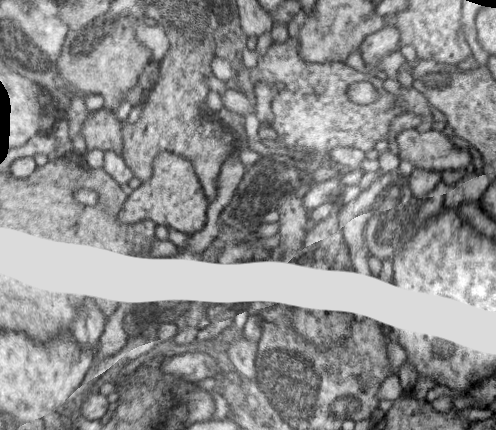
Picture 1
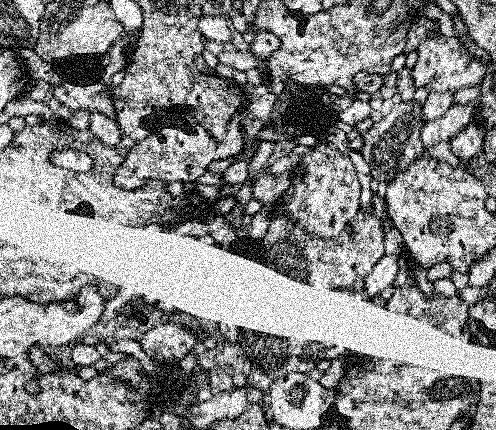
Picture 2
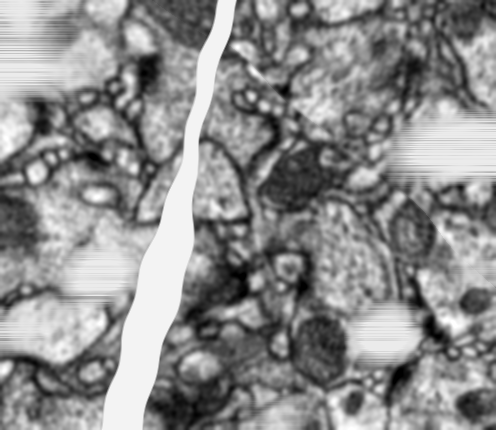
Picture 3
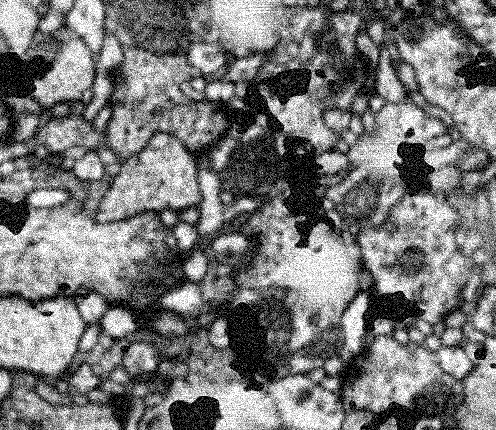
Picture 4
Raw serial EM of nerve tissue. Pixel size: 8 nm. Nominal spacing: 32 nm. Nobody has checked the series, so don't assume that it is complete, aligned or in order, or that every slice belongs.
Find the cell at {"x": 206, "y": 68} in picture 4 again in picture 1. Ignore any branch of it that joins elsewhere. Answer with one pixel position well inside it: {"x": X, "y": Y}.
{"x": 223, "y": 70}

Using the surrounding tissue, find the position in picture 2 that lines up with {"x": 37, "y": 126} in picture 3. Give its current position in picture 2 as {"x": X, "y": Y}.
{"x": 15, "y": 95}

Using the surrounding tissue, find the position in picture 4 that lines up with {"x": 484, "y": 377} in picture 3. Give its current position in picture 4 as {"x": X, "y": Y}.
{"x": 436, "y": 368}

